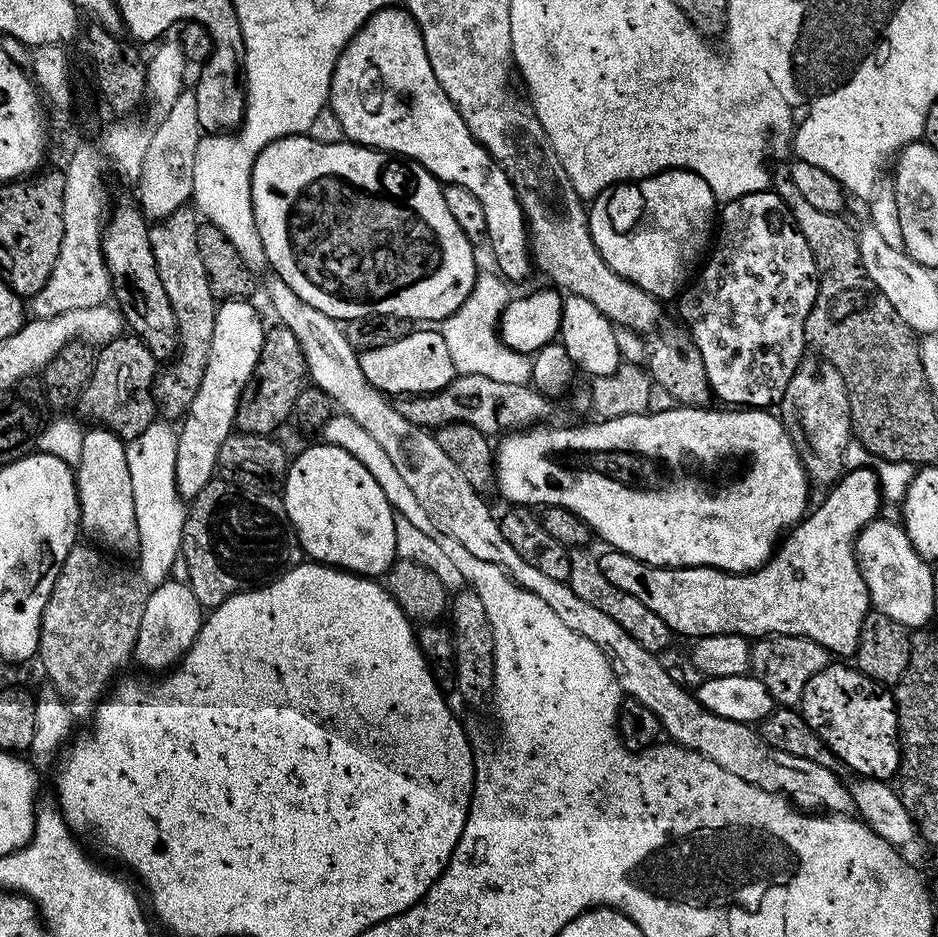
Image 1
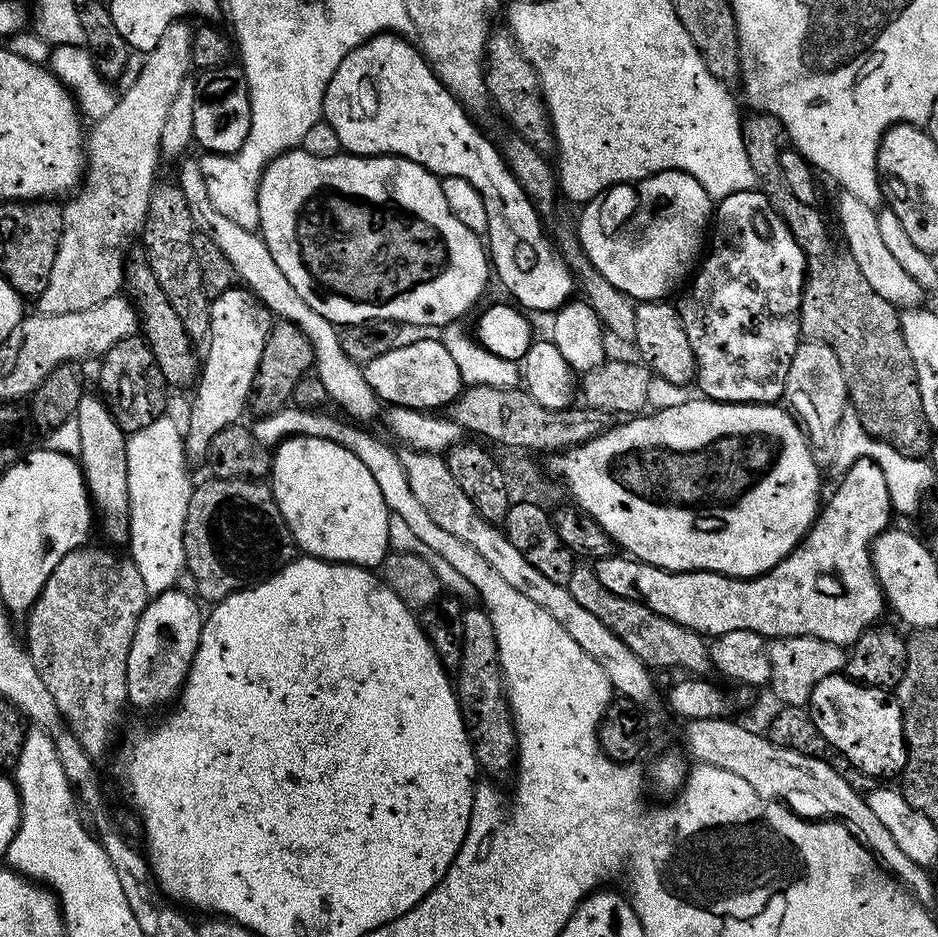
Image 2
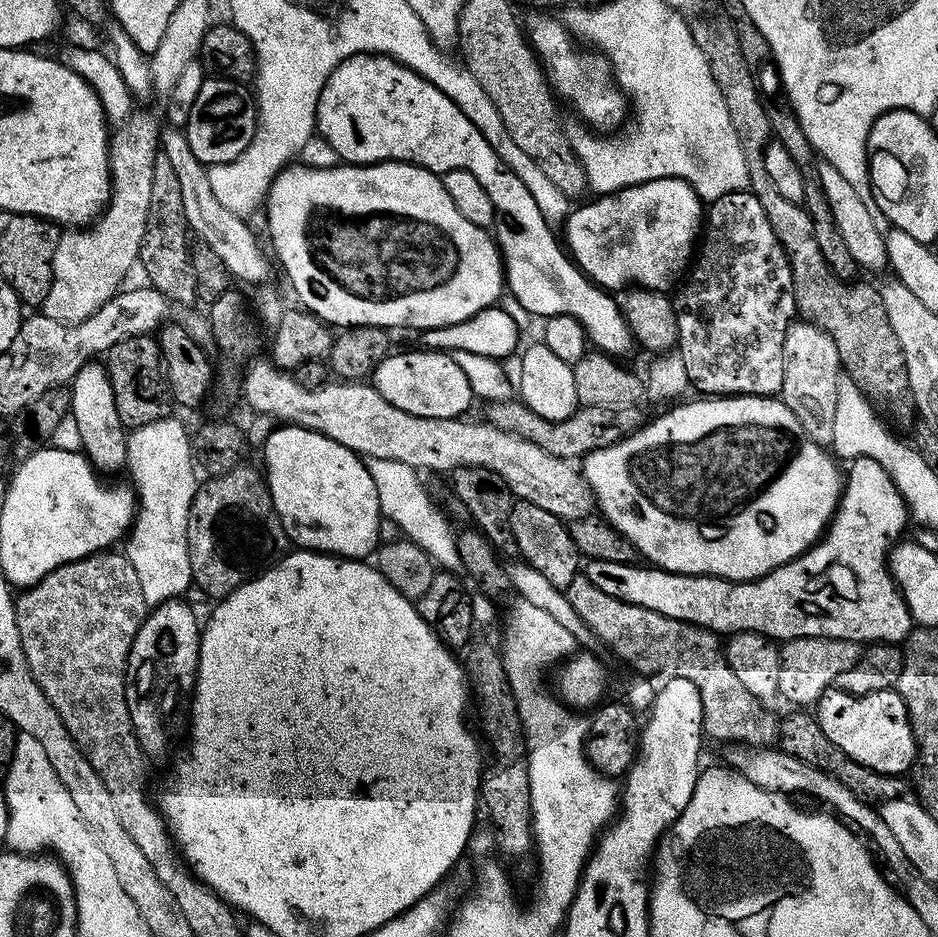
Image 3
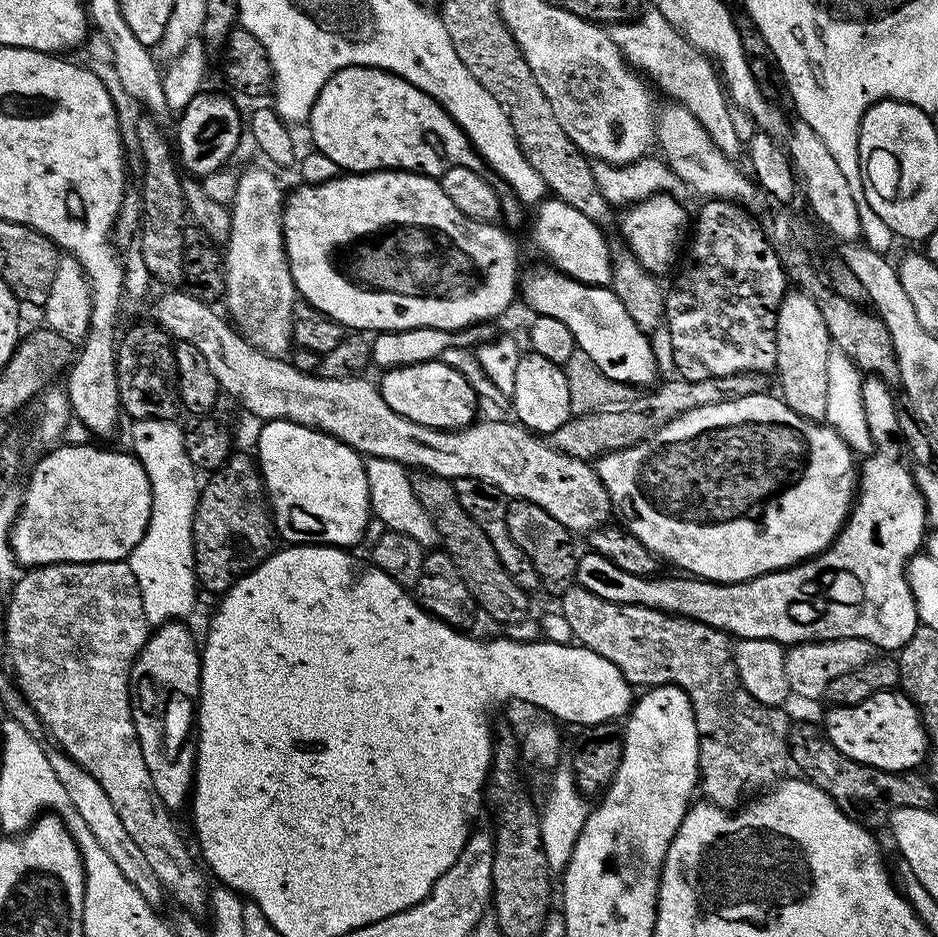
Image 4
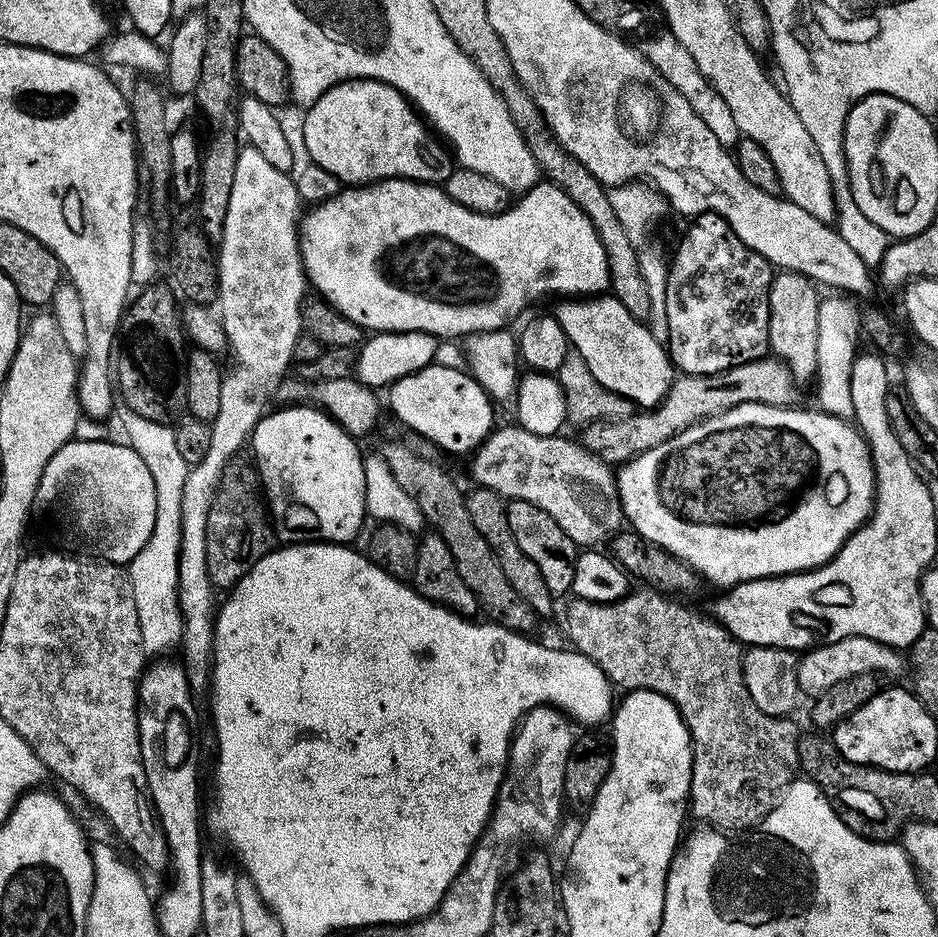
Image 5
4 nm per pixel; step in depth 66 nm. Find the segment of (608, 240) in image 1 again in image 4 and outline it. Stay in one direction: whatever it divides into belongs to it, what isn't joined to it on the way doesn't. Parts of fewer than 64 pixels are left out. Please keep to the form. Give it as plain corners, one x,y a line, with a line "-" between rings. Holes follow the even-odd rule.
657,194
638,204
627,205
621,211
624,213
621,216
619,213
618,216
618,228
620,224
620,232
625,236
621,237
630,245
643,268
653,274
673,271
674,265
681,259
686,233
690,228
690,212
688,216
687,210
674,197
668,195
-
548,198
535,209
536,221
532,224
532,236
536,244
548,255
547,263
583,284
607,285
612,279
610,244
604,241
605,233
586,214
566,206
566,202

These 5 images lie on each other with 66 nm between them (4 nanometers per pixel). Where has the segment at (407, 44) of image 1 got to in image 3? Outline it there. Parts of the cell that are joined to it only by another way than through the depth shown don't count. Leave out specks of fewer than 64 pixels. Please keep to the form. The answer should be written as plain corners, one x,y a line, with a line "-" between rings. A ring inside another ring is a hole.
363,52
357,56
351,56
343,60
328,75
326,86
322,86
322,94
318,98
318,106
316,107
316,132
323,136
326,142
330,142
330,146
334,146
334,150
340,155
341,161
346,164
382,164
385,160
403,160
417,164
418,167
425,168
437,174
443,174
450,170
470,170
470,174
474,174
474,178
478,178
478,182
482,182
482,187
486,189
486,194
490,194
490,202
494,202
494,210
496,211
497,218
494,225
494,239
496,241
496,247
500,249
500,259
504,262
506,288
509,293
512,291
513,298
532,316
540,316
539,318
573,316
583,326
585,337
590,341
591,347
603,352
606,356
624,358
620,356
626,355
631,348
634,348
634,337
631,330
628,329
628,323
624,321
624,313
620,311
617,297
609,294
599,285
593,284
577,268
576,261
566,251
565,245
558,239
557,233
556,236
552,233
552,228
548,225
547,218
544,217
545,209
538,202
534,202
534,194
530,194
530,190
526,190
526,185
522,183
522,178
514,175
500,161
500,155
492,149
490,142
486,142
486,138
480,133
478,126
474,126
474,122
470,122
470,118
466,118
466,114
462,114
462,110
458,110
458,106
454,102
450,102
450,98
446,98
446,94
442,94
442,90
438,90
438,86
434,86
426,78
422,78
417,72
406,67
405,64
399,64
397,60
392,59
390,56
381,56
375,52

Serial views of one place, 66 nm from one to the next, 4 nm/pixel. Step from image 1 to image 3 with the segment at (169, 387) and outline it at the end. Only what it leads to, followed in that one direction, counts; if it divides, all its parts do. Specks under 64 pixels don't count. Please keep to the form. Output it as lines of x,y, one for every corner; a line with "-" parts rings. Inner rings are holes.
163,154
157,155
150,189
150,214
146,218
146,234
142,238
138,264
152,279
149,280
151,287
157,288
170,302
176,303
177,300
180,304
188,304
184,306
197,303
189,232
188,222
183,216
181,184
173,164

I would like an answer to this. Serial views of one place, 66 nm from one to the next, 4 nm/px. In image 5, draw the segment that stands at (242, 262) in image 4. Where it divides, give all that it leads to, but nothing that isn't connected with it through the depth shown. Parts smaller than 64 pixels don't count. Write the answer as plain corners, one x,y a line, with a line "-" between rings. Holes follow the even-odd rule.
252,146
241,147
236,156
234,181
230,192
230,205
227,207
226,222
223,224
223,238
219,241
217,272
219,274
218,316
224,330
225,341
232,348
238,362
231,373
225,373
222,382
222,403
218,409
218,418
210,421
212,434
210,450
202,462
191,465
188,469
186,486
182,494
182,542
180,543
180,562
178,564
178,590
180,591
180,613
184,619
184,629
180,634
179,651
184,651
182,663
193,693
207,689
212,674
212,643
216,629
218,611
217,593
208,567
206,566
206,526
212,500
220,485
224,467
237,455
240,447
249,443
252,431
256,428
266,409
268,399
281,387
282,374
293,363
293,348
303,331
303,300
308,283
301,262
299,220
302,201
297,194
295,181
287,174
269,164

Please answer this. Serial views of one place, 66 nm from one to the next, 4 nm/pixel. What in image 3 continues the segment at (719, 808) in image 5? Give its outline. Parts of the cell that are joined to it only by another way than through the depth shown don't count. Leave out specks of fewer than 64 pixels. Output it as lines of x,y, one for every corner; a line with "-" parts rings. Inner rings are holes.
577,574
574,582
570,582
570,586
566,589
570,606
574,606
574,611
578,613
578,618
582,618
582,622
586,622
586,626
592,631
593,637
597,641
601,640
618,659
624,664
629,664
634,671
640,672
636,674
648,674
644,672
661,672
661,677
667,678
677,676
678,678
687,678
689,682
694,682
694,686
698,686
700,697
702,698
702,706
704,707
704,730
703,735
708,736
712,740
732,740
736,746
772,746
777,743
780,734
780,720
772,712
767,712
765,705
754,694
750,694
750,690
746,690
746,686
742,686
741,680
738,679
738,674
734,674
734,670
728,661
728,653
725,645
722,643
721,637
717,633
712,632
709,628
699,628
697,624
687,624
678,618
666,618
666,614
658,614
654,610
646,610
642,606
634,606
630,602
622,602
618,598
610,598
610,594
602,594
598,590
598,586
594,586
594,582
590,582
590,578
586,578
582,574

